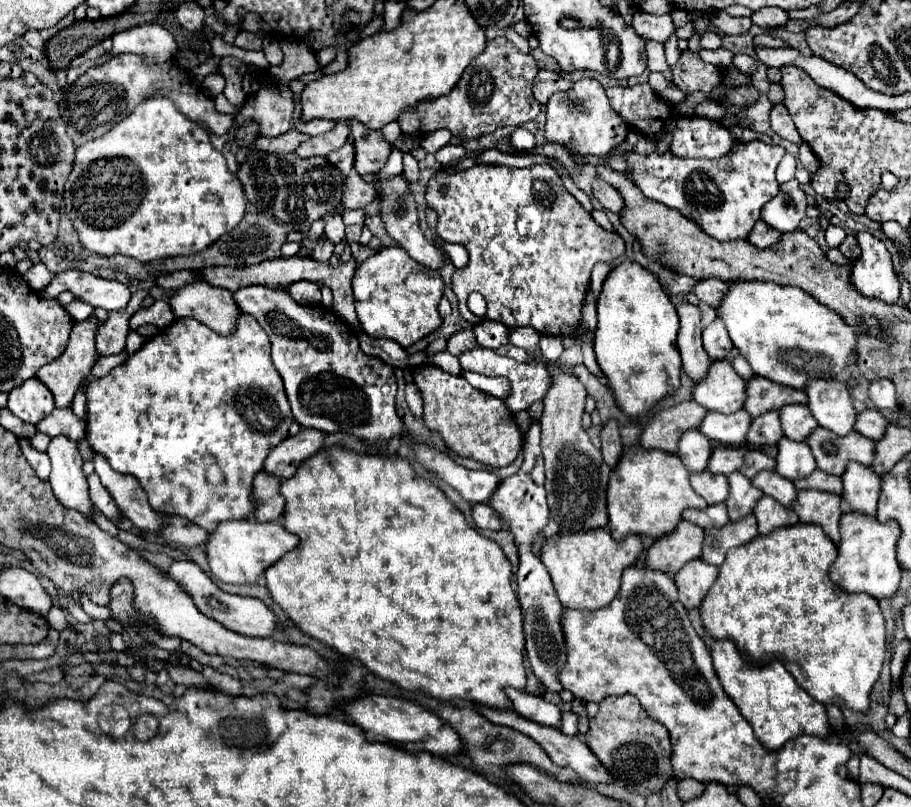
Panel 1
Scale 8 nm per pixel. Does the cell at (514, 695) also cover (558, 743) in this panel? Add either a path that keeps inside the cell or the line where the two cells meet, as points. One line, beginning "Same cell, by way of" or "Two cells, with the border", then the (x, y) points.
Two cells, with the border (513, 711), (518, 712), (524, 718), (528, 718), (528, 720), (532, 720), (532, 722), (561, 730)

